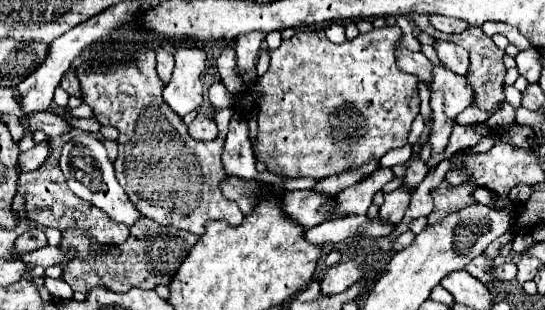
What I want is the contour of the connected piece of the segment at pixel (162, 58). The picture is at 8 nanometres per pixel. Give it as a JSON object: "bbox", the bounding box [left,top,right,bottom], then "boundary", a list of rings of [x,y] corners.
{"bbox":[156,47,174,83],"boundary":[[[158,47],[156,49],[156,71],[158,71],[158,77],[160,81],[168,83],[170,81],[170,75],[172,75],[172,69],[174,69],[174,57],[172,57],[172,49],[170,47]]]}

